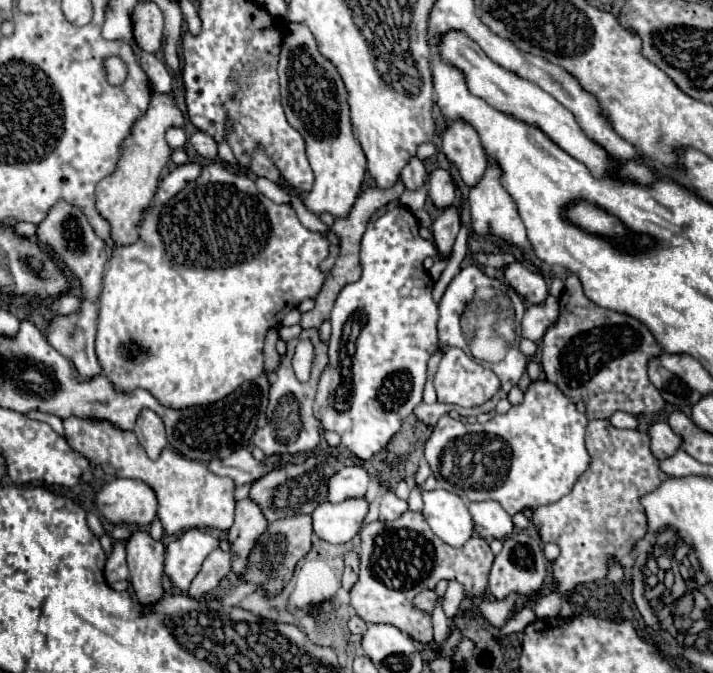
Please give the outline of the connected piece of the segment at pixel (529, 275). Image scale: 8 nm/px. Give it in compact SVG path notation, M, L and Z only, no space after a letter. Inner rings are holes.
M514 262L504 270L506 282L530 304L542 304L548 298L548 286L538 272L530 272L524 264Z

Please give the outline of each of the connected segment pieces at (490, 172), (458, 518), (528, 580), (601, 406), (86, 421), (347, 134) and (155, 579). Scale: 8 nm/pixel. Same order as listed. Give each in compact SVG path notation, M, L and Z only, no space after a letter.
M490 162L488 164L488 170L484 174L484 178L480 180L478 186L474 186L468 194L468 200L470 200L470 212L472 212L472 230L474 234L478 236L498 236L502 238L506 244L510 246L526 246L528 238L526 238L526 228L518 216L518 210L516 210L516 204L512 202L510 194L502 188L500 184L500 168L498 164Z
M422 490L424 498L424 518L432 532L446 544L458 548L464 546L474 534L474 522L468 512L466 502L448 490Z
M516 532L516 534L508 536L504 540L504 548L496 556L496 560L492 564L492 570L490 570L490 576L488 576L490 594L496 600L504 600L510 592L522 594L522 596L536 594L544 584L546 564L548 564L548 560L546 560L546 556L542 552L542 544L540 544L540 538L536 534L532 534L532 532Z
M570 274L560 296L560 318L544 334L542 368L546 378L558 384L572 402L586 402L588 420L608 420L618 410L636 416L658 414L666 402L646 374L650 358L662 354L656 346L656 338L642 322L596 306L586 298L578 276Z
M64 418L64 438L72 450L82 454L90 464L100 466L104 474L146 482L158 498L158 520L166 534L180 534L190 528L226 532L234 524L234 482L212 474L206 464L188 460L174 448L164 448L156 460L150 460L142 450L132 430L120 430L108 420L94 418Z
M286 22L286 28L288 32L278 64L282 106L288 122L304 134L310 166L316 172L316 182L302 202L316 216L328 212L334 218L346 218L360 194L366 174L366 156L352 134L346 88L332 62L318 52L310 30L294 22Z
M138 530L126 540L126 556L136 600L140 602L142 608L154 606L154 602L160 602L164 596L162 588L164 544L152 540L148 532Z

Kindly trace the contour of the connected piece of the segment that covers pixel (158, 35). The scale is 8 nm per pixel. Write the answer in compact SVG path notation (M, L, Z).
M140 2L134 6L132 20L138 46L148 54L156 54L164 42L164 18L160 8L154 2Z

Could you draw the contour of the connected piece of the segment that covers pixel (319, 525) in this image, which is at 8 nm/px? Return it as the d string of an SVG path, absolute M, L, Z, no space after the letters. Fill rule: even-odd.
M348 498L346 502L322 502L312 512L314 534L332 544L346 544L352 540L368 514L366 498Z

